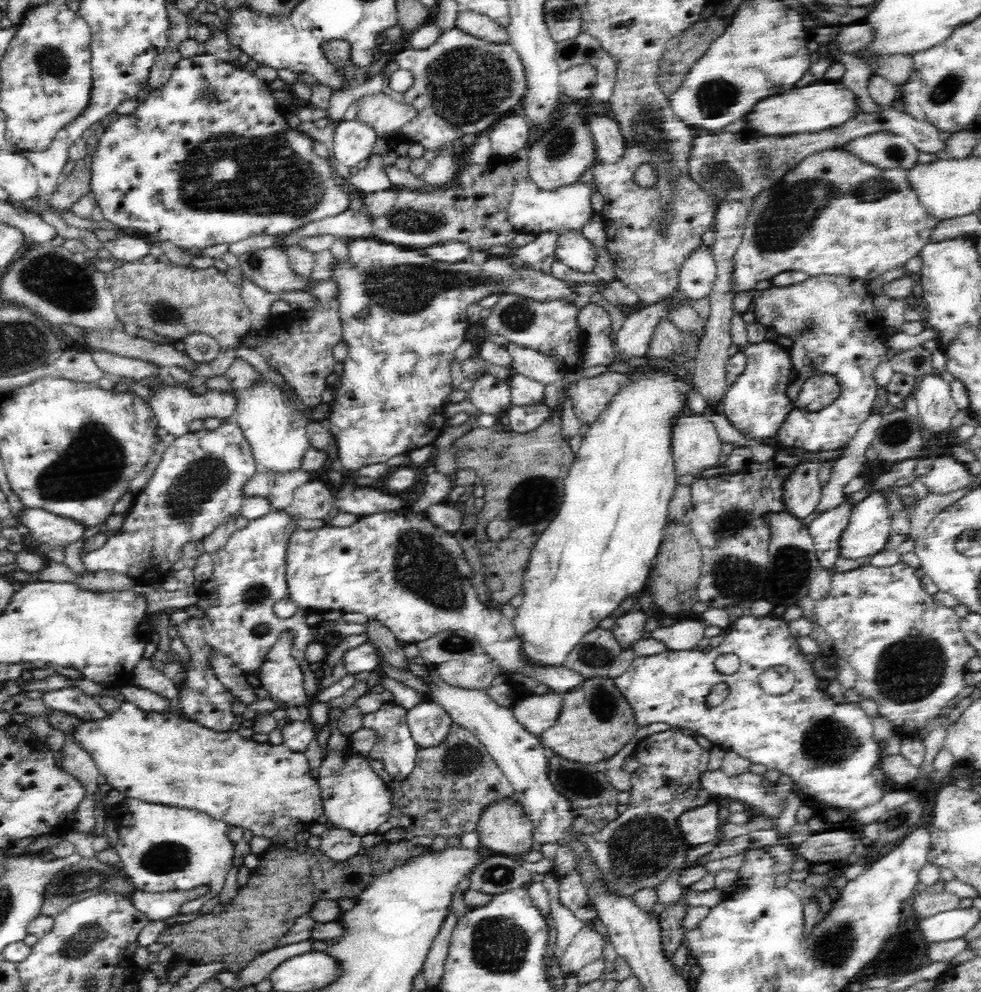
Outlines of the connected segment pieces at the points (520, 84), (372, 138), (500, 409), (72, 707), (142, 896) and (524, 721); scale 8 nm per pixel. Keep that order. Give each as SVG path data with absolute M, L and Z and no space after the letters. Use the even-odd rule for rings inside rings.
M458 27L443 32L438 40L428 48L398 50L382 70L384 94L390 95L394 100L402 104L412 106L417 111L416 117L406 123L397 131L398 138L406 138L416 145L422 144L423 148L432 151L432 148L440 146L452 147L456 138L462 139L467 134L475 134L500 122L512 112L519 111L519 103L524 93L527 92L527 77L520 60L510 42L493 43L481 38L474 38ZM396 70L410 70L413 74L413 84L404 92L396 92L388 87L389 77Z
M360 120L340 121L336 123L334 157L342 166L356 167L373 154L378 139L377 133Z
M487 372L477 379L469 391L469 399L479 414L493 414L497 417L506 415L513 405L508 380L500 380Z
M64 687L43 692L41 698L49 709L74 714L84 722L102 720L110 716L100 708L98 704L100 697L100 695L86 694L78 687Z
M208 886L168 892L144 892L136 889L131 894L131 901L150 920L165 921L180 913L184 902L198 898L198 896L204 896L207 892Z
M550 690L532 692L518 701L513 708L516 721L536 737L549 730L559 718L562 708L562 693Z

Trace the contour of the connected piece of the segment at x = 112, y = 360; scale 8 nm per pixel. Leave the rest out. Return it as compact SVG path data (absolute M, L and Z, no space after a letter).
M95 350L92 352L92 358L105 374L115 374L118 377L140 380L158 374L158 372L165 374L165 368L160 365L106 351Z

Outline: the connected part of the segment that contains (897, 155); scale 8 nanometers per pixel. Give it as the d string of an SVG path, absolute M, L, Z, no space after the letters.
M876 132L864 138L856 138L844 144L843 149L880 171L892 169L910 171L918 164L920 155L908 137L890 132Z

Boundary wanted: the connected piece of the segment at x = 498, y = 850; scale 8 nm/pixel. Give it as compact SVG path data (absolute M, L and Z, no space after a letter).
M512 797L482 811L476 832L479 845L500 858L520 859L531 849L533 824L523 806Z

